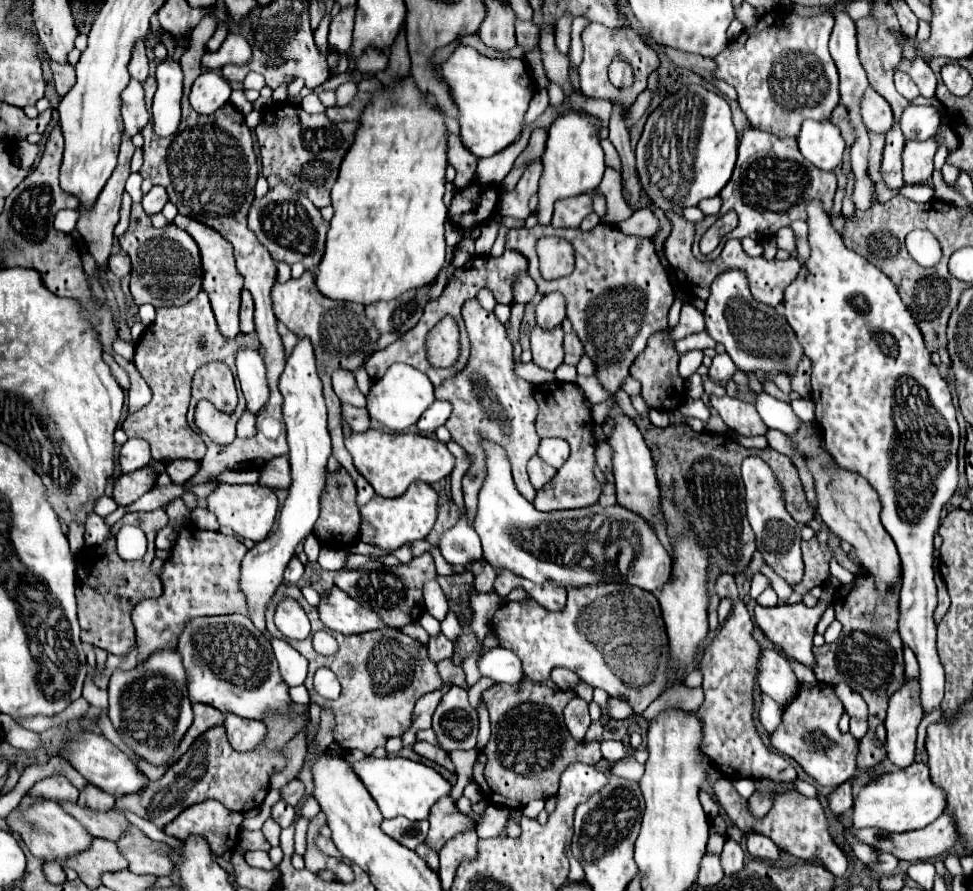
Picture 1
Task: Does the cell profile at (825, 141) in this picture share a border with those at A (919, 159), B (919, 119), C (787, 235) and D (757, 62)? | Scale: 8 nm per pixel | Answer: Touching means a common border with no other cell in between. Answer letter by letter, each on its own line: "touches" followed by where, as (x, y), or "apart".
A: apart
B: apart
C: apart
D: touches (810, 119)

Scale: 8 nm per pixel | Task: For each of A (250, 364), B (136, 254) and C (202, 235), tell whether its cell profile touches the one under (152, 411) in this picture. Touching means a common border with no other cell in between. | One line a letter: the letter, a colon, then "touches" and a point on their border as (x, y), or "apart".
A: touches (236, 367)
B: touches (180, 305)
C: touches (215, 317)

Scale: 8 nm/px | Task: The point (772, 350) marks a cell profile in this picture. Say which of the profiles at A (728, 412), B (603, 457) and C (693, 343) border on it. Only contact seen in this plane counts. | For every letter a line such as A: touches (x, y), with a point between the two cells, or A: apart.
A: apart
B: apart
C: touches (711, 337)

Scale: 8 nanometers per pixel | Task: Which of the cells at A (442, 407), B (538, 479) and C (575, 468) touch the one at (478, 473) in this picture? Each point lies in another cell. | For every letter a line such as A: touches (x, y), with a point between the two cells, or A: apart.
A: touches (451, 407)
B: touches (528, 474)
C: touches (536, 414)

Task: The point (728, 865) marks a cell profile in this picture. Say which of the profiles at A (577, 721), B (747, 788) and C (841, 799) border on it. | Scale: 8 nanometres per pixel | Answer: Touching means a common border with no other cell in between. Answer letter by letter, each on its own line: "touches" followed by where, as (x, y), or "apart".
A: apart
B: apart
C: apart

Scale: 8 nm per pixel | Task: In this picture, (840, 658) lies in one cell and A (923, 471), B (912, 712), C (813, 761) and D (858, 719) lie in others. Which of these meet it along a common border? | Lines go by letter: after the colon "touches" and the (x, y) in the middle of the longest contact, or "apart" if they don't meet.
A: touches (897, 619)
B: touches (889, 697)
C: touches (857, 755)
D: touches (862, 699)

